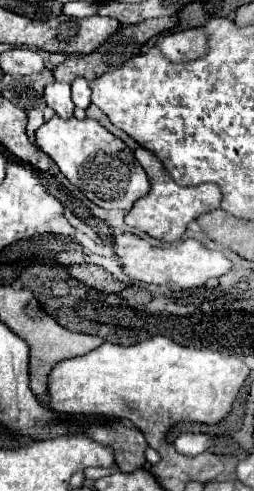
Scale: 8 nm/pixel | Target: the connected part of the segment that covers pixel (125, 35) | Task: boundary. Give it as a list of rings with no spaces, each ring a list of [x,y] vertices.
[[[170,16],[170,18],[152,18],[152,20],[144,20],[140,24],[134,24],[134,26],[122,26],[118,28],[118,32],[114,32],[114,36],[110,36],[96,52],[92,54],[86,54],[86,56],[80,56],[80,54],[72,54],[72,56],[66,56],[66,60],[62,64],[58,64],[54,68],[54,78],[58,82],[72,82],[74,78],[82,76],[86,80],[94,80],[98,76],[102,76],[104,72],[110,72],[118,66],[122,66],[128,58],[132,58],[134,54],[140,52],[140,48],[154,36],[162,34],[162,32],[168,32],[172,30],[174,26],[178,24],[178,18],[176,16]]]

